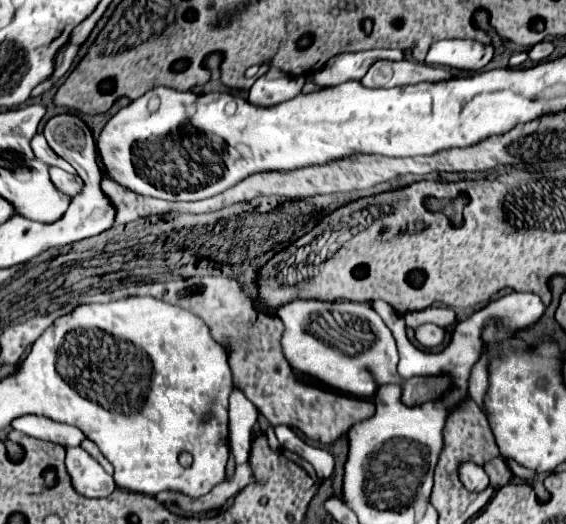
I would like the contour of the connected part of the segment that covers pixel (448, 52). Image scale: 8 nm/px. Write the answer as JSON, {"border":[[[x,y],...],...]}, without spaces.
{"border":[[[439,40],[431,46],[427,62],[431,66],[449,66],[459,70],[481,70],[493,58],[493,46],[477,40]]]}

